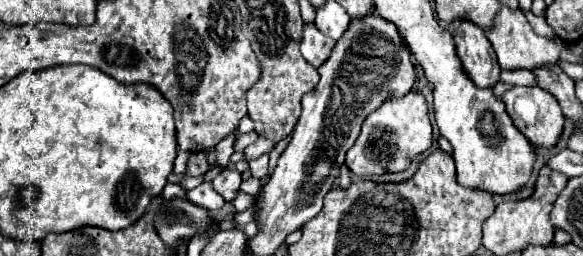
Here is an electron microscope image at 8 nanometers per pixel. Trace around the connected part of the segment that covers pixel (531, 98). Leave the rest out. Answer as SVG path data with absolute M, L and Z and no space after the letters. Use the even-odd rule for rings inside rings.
M515 86L509 92L505 92L503 102L507 106L507 112L513 120L513 124L525 134L525 138L537 146L537 148L553 148L563 132L563 124L565 124L565 116L561 112L561 106L557 106L557 100L553 96L549 96L549 92L545 92L543 88L535 86L535 88L527 88L527 86Z

